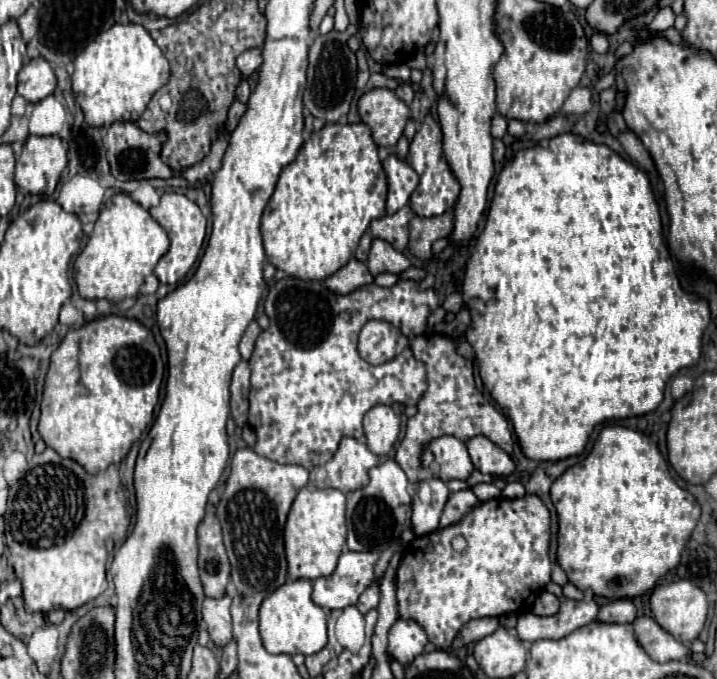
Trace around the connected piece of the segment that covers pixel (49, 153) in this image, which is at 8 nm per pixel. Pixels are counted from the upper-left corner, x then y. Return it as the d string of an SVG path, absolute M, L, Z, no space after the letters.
M28 136L24 142L22 156L16 160L16 186L38 196L50 196L56 190L56 184L66 168L66 148L58 136Z

